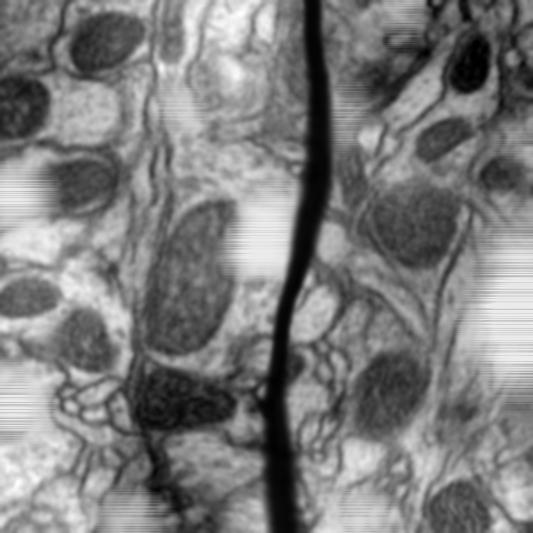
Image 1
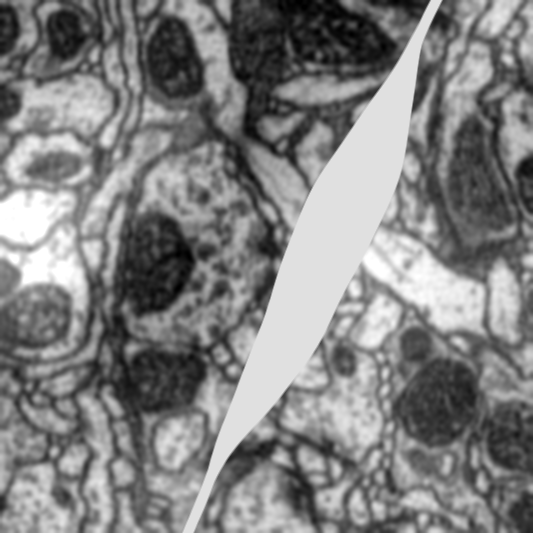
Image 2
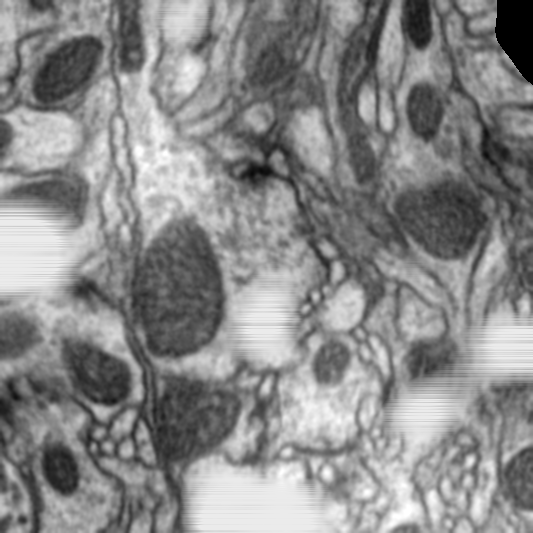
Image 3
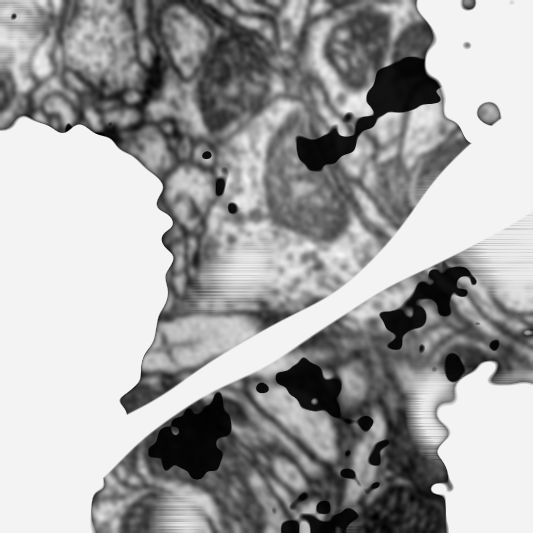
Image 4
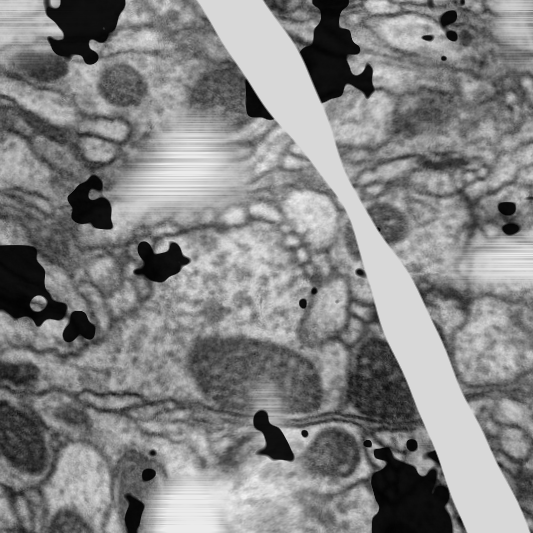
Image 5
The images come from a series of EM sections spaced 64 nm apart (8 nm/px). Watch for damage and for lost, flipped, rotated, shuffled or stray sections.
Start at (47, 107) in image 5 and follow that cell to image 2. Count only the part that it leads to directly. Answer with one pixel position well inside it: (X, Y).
(416, 129)

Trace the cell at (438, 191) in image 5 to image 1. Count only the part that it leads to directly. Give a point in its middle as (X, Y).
(310, 430)

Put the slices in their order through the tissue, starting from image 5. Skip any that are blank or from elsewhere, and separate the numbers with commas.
5, 3, 1, 4, 2

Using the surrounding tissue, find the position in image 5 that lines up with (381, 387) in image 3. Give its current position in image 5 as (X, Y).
(421, 170)

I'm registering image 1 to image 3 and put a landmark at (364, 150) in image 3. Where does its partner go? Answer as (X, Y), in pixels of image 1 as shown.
(355, 167)

